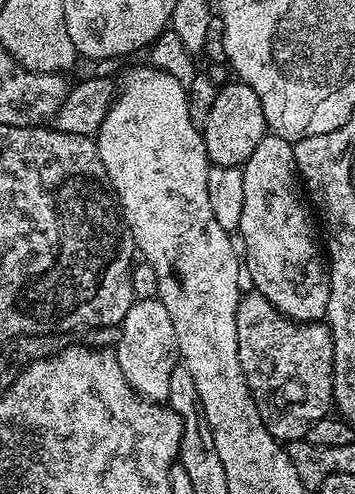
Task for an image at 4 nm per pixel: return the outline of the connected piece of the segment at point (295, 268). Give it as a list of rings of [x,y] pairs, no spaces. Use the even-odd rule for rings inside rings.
[[[273,135],[262,137],[260,143],[256,143],[256,151],[252,151],[245,165],[241,166],[241,170],[244,175],[244,215],[240,215],[240,227],[237,232],[242,236],[244,269],[245,272],[246,269],[250,272],[250,281],[254,284],[251,286],[257,292],[264,294],[290,320],[299,323],[321,322],[328,307],[330,274],[327,262],[324,260],[324,249],[320,244],[320,233],[318,241],[314,221],[310,218],[311,206],[300,184],[293,144]]]

